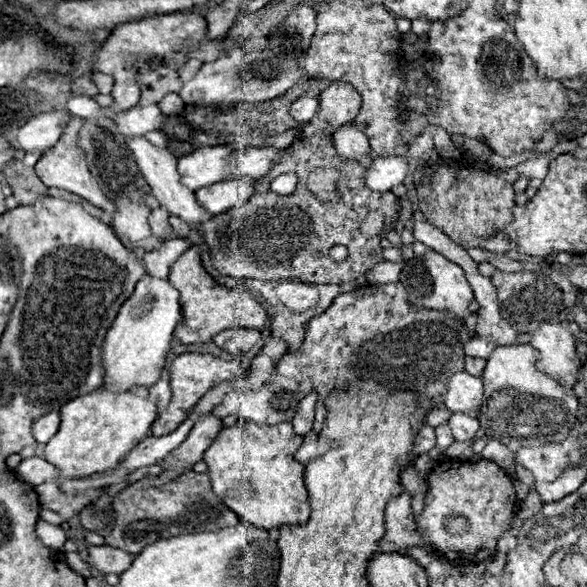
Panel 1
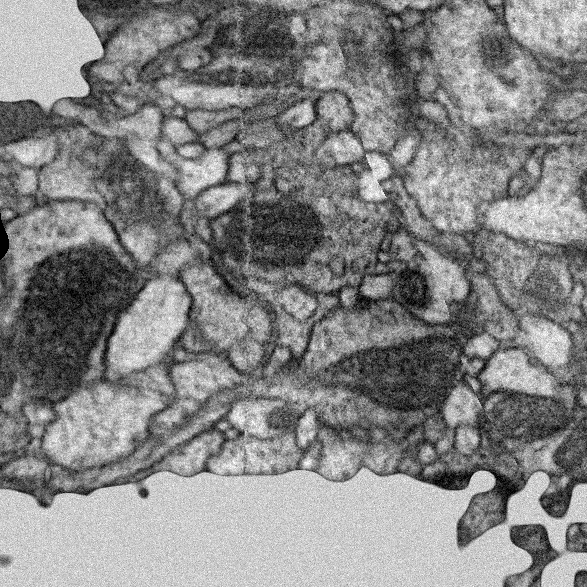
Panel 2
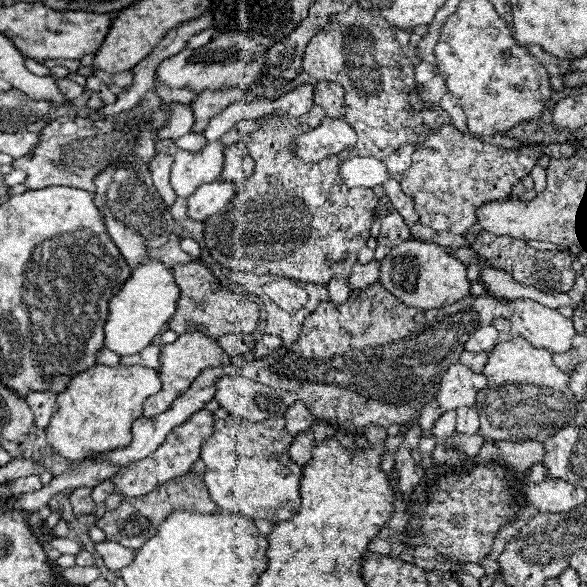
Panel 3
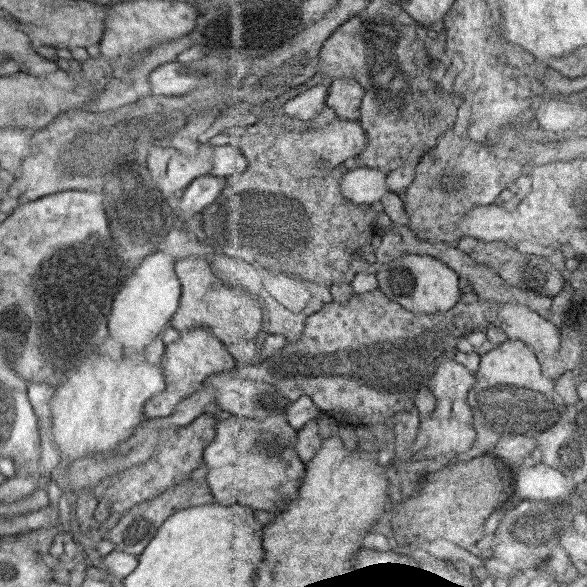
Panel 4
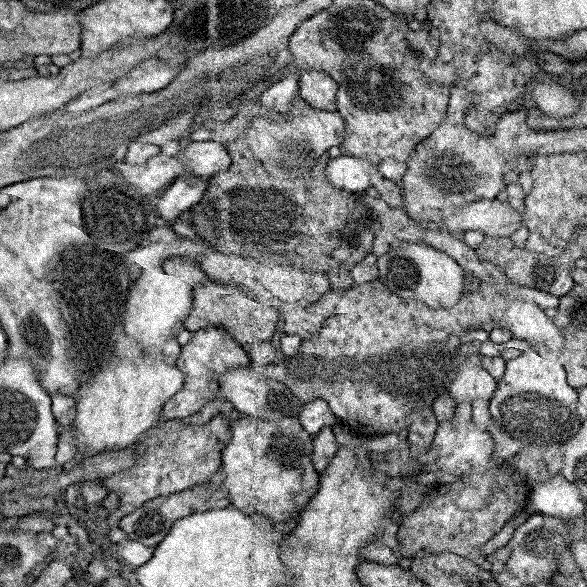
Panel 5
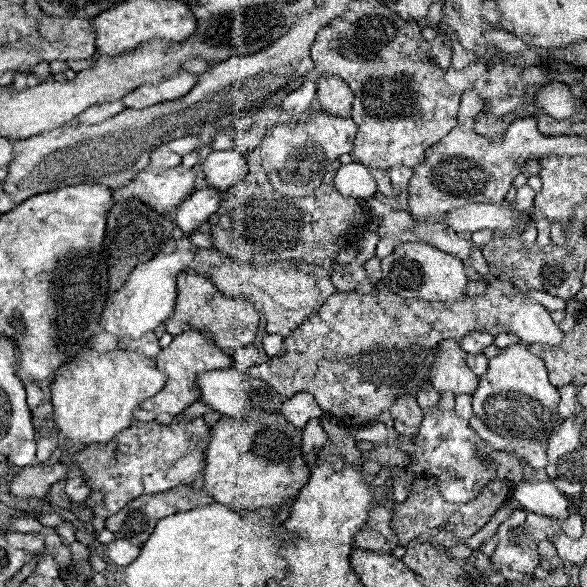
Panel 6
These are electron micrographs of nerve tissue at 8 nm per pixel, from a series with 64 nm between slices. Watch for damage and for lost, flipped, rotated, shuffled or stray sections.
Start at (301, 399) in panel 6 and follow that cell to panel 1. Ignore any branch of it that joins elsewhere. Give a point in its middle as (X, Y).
(304, 421)

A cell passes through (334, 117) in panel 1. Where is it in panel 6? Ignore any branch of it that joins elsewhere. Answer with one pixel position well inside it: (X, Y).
(335, 96)

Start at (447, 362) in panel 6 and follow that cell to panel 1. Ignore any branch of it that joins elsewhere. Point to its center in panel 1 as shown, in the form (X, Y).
(465, 394)

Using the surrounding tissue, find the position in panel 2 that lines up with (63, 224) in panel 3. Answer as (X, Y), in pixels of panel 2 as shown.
(74, 238)

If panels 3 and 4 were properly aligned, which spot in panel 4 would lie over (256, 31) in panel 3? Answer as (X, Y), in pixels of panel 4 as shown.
(254, 46)

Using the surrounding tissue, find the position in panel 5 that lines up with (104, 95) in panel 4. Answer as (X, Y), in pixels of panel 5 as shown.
(83, 95)

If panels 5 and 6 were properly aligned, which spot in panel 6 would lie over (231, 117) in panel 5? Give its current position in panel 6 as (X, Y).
(252, 126)

